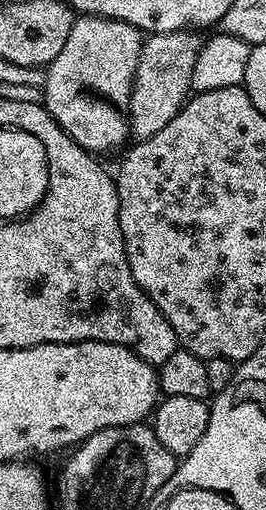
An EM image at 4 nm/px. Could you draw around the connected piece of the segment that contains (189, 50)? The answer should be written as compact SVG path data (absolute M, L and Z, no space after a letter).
M175 30L165 34L148 34L143 39L132 85L132 95L126 111L133 139L154 136L154 132L166 128L166 124L174 120L174 116L184 105L190 94L194 60L202 45L200 36L199 33L191 30Z

